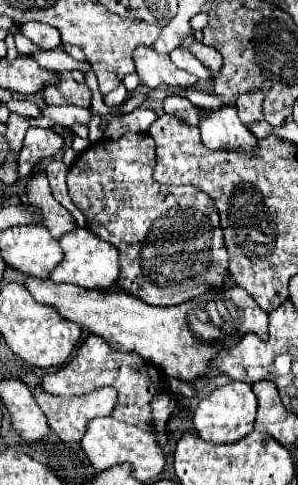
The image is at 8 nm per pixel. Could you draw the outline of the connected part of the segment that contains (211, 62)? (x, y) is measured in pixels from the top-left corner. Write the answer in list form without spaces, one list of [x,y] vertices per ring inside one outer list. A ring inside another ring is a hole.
[[[184,37],[184,39],[180,41],[180,47],[186,49],[186,51],[190,51],[198,61],[202,61],[202,63],[210,69],[212,79],[218,77],[218,73],[220,73],[220,69],[222,69],[222,57],[220,57],[220,53],[218,53],[216,49],[210,49],[210,47],[206,47],[206,45],[202,45],[202,43],[196,41],[194,37]]]

